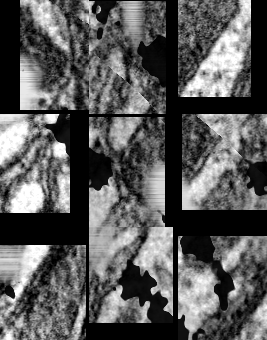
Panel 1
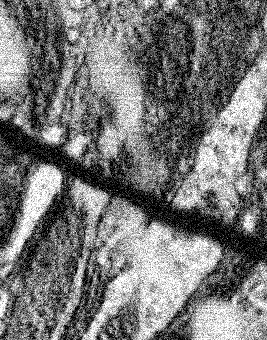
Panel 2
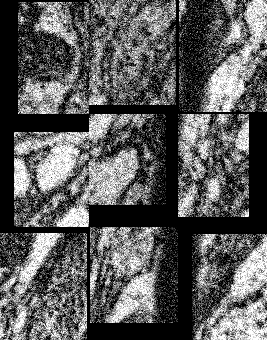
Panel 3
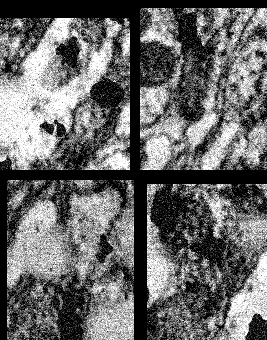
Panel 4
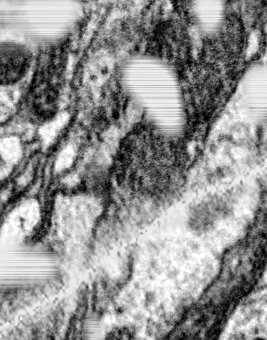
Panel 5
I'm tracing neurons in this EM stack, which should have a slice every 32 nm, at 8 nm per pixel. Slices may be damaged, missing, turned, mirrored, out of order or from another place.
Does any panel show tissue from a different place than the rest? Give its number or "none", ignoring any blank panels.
none

